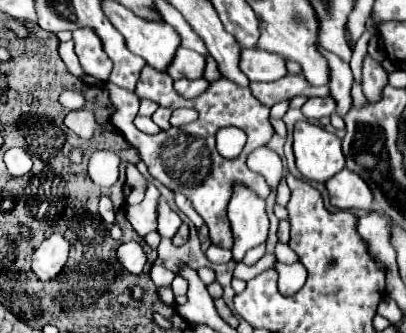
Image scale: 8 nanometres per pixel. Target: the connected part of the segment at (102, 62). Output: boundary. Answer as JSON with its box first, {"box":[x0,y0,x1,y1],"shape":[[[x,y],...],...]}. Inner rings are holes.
{"box":[73,27,113,83],"shape":[[[91,27],[75,29],[73,31],[73,43],[75,43],[75,53],[81,61],[83,71],[105,83],[111,75],[113,61],[103,51],[103,43],[101,43],[99,35]]]}

